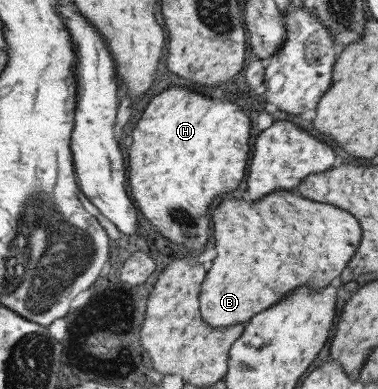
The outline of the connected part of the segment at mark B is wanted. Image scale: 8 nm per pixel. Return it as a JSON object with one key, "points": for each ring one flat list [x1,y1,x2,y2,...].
{"points":[[274,190,254,200,254,204,246,204,242,199,225,199,212,210,211,216,216,258,204,275,198,293,200,319,211,328,244,325,250,316,266,310,296,286,308,284,312,288,322,288,330,284,330,280,344,270,346,260,355,253,361,234,353,216,328,204,296,198,290,190]]}

